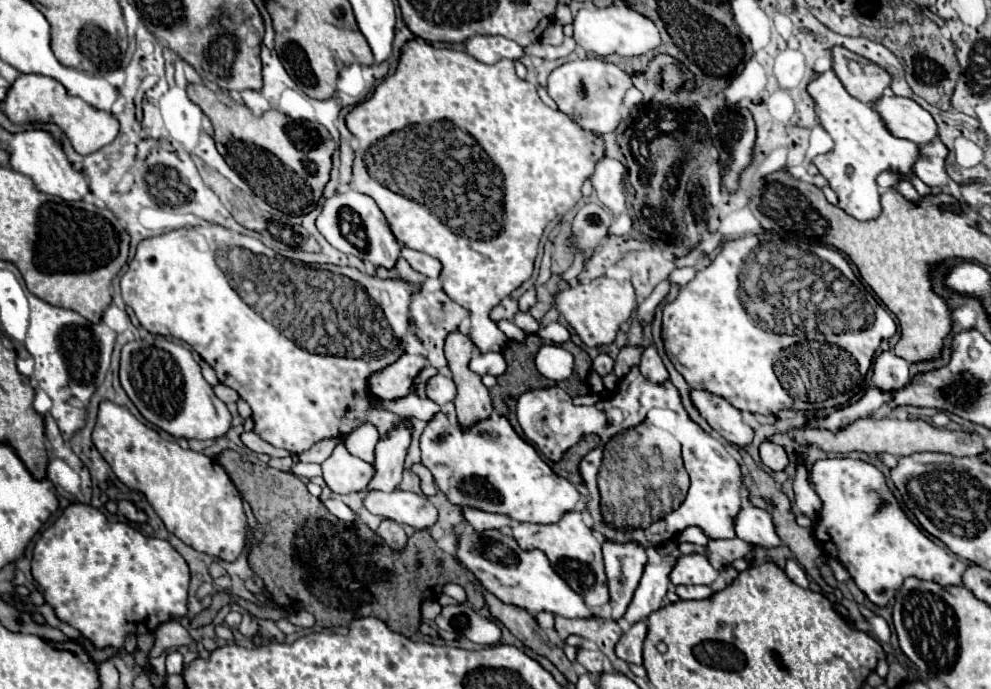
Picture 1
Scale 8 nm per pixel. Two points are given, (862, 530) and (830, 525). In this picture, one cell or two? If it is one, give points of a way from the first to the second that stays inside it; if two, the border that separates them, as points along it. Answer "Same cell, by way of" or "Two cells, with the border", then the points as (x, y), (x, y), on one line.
Same cell, by way of (829, 523)

